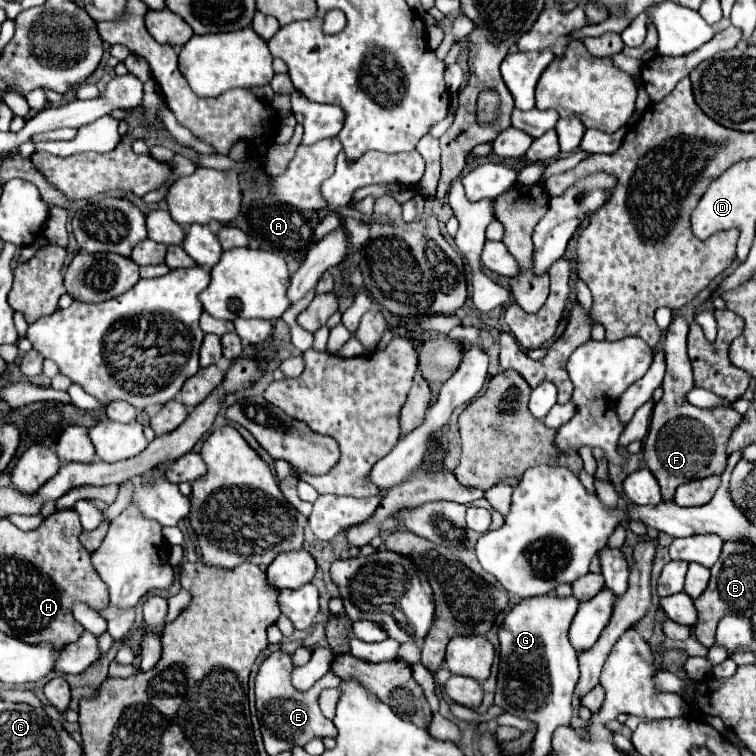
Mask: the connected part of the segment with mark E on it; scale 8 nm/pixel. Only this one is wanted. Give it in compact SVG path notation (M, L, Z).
M283 651L271 653L259 667L257 679L255 679L255 695L257 695L257 715L261 721L261 733L263 733L263 743L265 751L269 755L277 755L281 751L289 751L295 745L305 745L307 741L315 737L337 737L337 727L323 717L319 709L319 693L327 687L339 687L341 679L333 675L331 671L315 683L309 691L297 691L291 683L291 655Z

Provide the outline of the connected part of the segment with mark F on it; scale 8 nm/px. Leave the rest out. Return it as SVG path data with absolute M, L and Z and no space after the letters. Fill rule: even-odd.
M675 317L665 333L665 379L663 397L655 403L649 433L645 437L643 453L645 465L657 477L663 501L671 501L675 489L683 483L705 479L709 475L723 475L727 469L727 443L743 415L735 409L695 409L685 395L694 388L692 366L687 357L687 329L683 317Z

